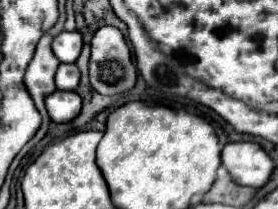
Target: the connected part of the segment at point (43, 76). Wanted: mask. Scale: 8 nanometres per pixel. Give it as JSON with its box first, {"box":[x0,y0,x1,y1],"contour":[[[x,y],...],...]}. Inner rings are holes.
{"box":[23,33,59,141],"contour":[[[45,33],[45,35],[39,39],[39,43],[37,43],[35,55],[33,55],[33,59],[31,59],[31,63],[29,63],[27,71],[25,71],[25,79],[23,79],[25,89],[27,89],[29,97],[33,99],[35,107],[37,107],[37,111],[41,113],[41,119],[43,119],[41,129],[39,129],[37,135],[35,135],[35,141],[45,135],[47,125],[49,125],[49,121],[51,121],[49,115],[47,115],[47,111],[45,111],[43,99],[45,99],[49,93],[53,93],[53,89],[55,89],[53,77],[55,77],[57,67],[59,67],[59,61],[57,61],[57,57],[55,57],[53,51],[51,51],[51,35]]]}

